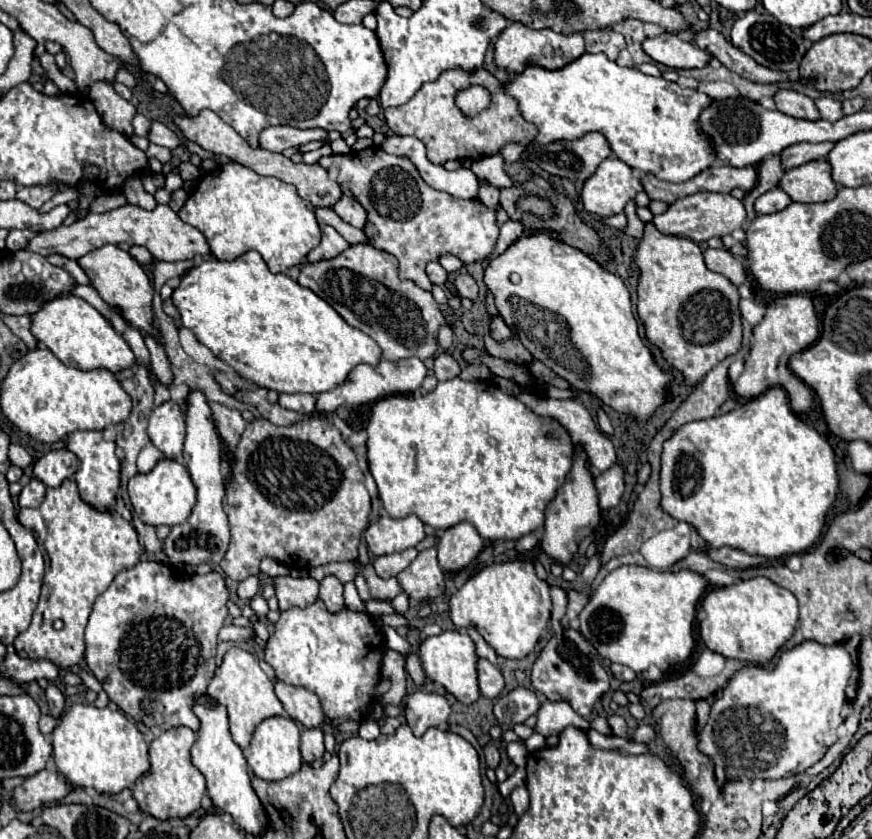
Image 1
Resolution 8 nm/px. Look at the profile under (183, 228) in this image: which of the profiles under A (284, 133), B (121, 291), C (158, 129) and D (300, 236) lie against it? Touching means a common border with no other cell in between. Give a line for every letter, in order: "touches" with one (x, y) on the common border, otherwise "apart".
A: apart
B: touches (97, 249)
C: apart
D: touches (196, 228)

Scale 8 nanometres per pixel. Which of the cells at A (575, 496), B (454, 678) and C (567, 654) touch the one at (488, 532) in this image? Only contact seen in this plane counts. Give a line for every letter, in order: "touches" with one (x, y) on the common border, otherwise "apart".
A: touches (558, 488)
B: apart
C: apart

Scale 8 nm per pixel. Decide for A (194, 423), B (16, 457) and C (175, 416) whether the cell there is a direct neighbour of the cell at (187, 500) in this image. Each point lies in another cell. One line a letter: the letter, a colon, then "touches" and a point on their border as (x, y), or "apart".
A: touches (196, 493)
B: apart
C: touches (171, 458)

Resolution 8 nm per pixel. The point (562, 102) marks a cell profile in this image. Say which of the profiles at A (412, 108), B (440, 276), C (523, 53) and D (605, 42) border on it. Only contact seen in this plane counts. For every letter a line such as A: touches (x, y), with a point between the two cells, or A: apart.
A: touches (521, 112)
B: apart
C: touches (549, 69)
D: touches (602, 53)

